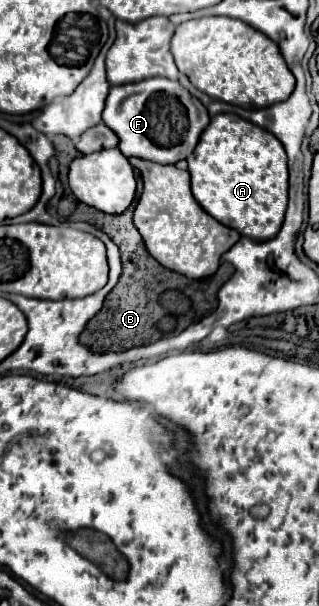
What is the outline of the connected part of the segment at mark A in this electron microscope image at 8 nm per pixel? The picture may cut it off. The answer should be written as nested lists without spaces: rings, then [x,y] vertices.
[[[216,114],[212,116],[206,132],[200,136],[196,150],[188,158],[188,172],[192,176],[194,198],[212,218],[230,228],[236,228],[242,236],[248,236],[252,240],[274,238],[282,226],[288,204],[288,168],[286,152],[272,132],[266,132],[234,114]]]

